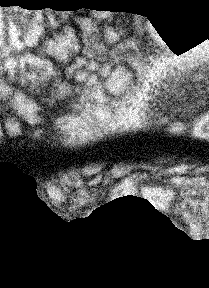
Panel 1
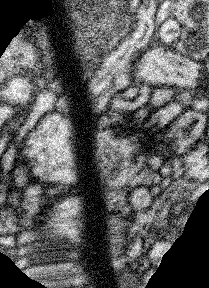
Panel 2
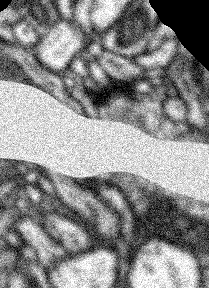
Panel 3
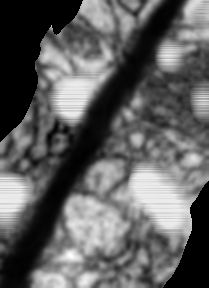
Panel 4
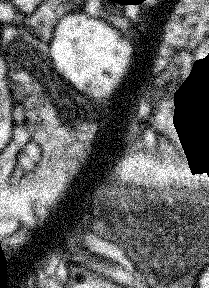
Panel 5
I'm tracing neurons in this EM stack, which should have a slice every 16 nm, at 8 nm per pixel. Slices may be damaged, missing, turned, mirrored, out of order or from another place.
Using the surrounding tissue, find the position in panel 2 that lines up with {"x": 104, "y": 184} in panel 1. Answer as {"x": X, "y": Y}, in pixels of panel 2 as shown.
{"x": 51, "y": 80}

